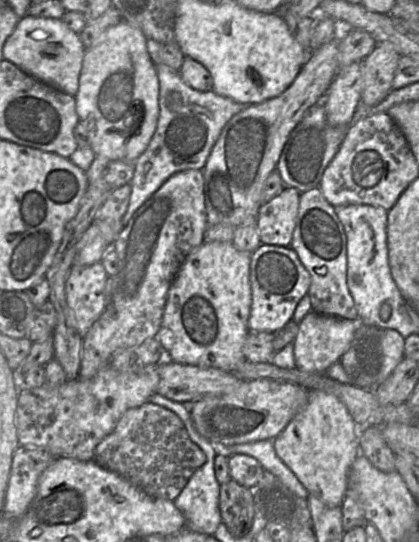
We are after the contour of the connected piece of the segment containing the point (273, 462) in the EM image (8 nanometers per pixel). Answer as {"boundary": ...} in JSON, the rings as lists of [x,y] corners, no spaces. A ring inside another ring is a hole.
{"boundary":[[[261,440],[251,443],[226,446],[212,443],[217,454],[227,458],[235,454],[245,454],[255,458],[263,467],[274,474],[286,487],[298,497],[306,499],[309,495],[307,489],[301,484],[294,473],[276,455],[273,440]]]}

